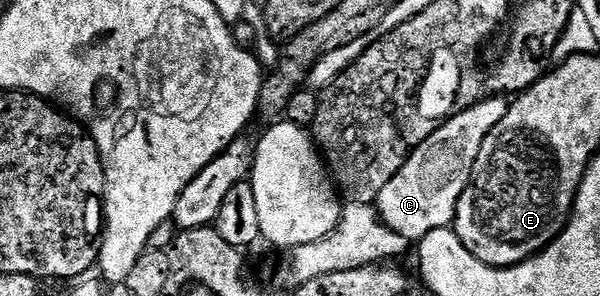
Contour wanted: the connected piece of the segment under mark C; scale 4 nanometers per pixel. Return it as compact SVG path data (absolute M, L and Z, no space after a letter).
M484 97L481 100L481 103L476 103L465 111L457 110L445 119L425 143L412 150L400 172L376 198L374 207L379 220L404 241L419 241L434 229L453 226L458 201L472 179L472 170L478 161L482 141L486 141L494 125L498 125L498 121L502 121L508 112L507 98Z

